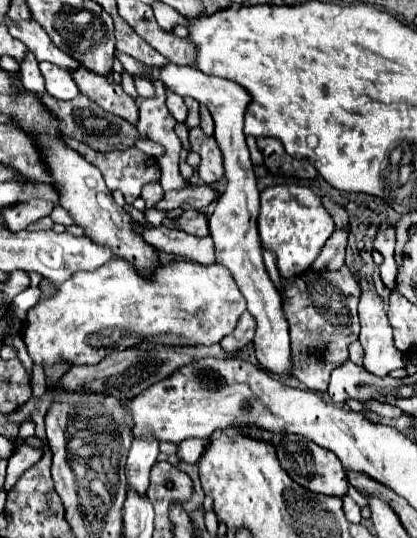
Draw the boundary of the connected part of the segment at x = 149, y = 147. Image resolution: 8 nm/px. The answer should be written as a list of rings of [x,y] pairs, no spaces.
[[[141,138],[139,142],[135,142],[135,146],[137,146],[137,148],[141,148],[141,150],[143,150],[145,154],[149,154],[149,156],[159,156],[159,154],[163,152],[159,144],[155,144],[155,142],[151,142],[151,140],[147,140],[147,138],[145,138],[145,140]]]

